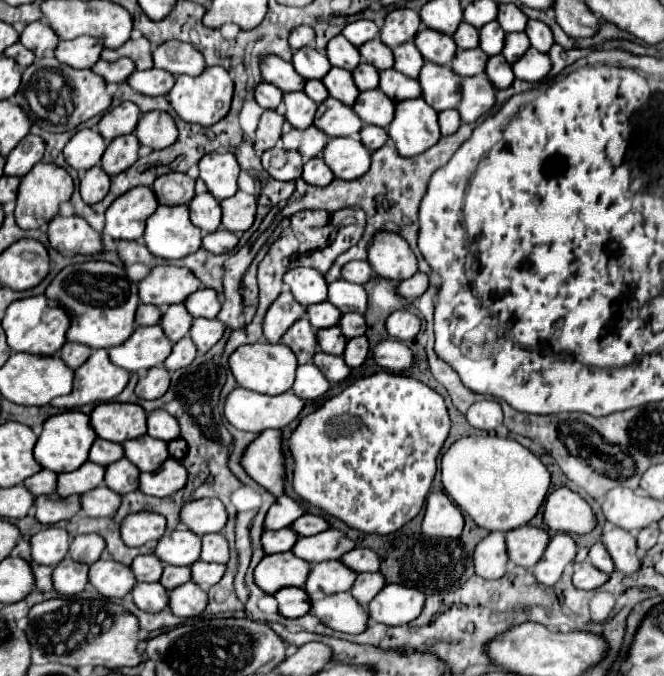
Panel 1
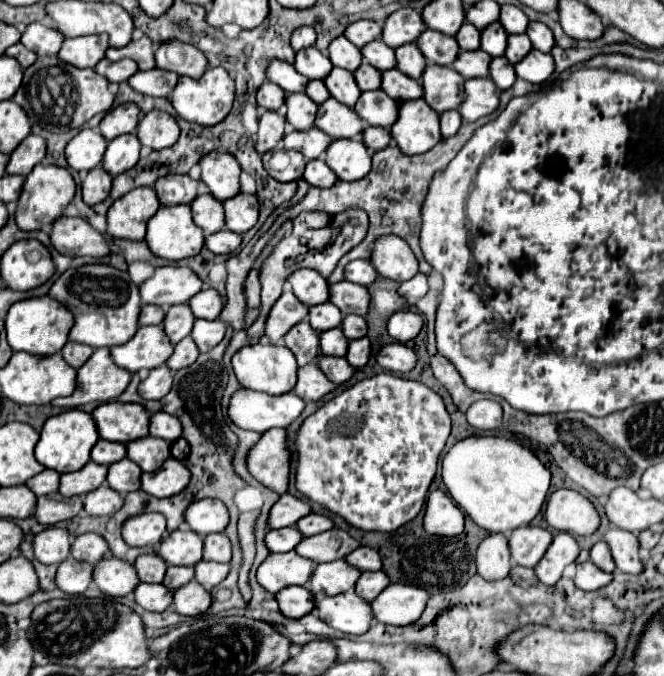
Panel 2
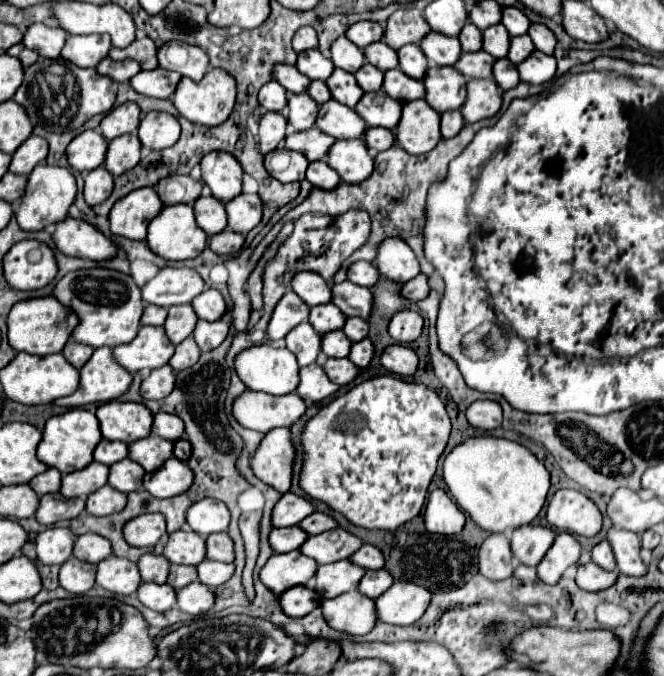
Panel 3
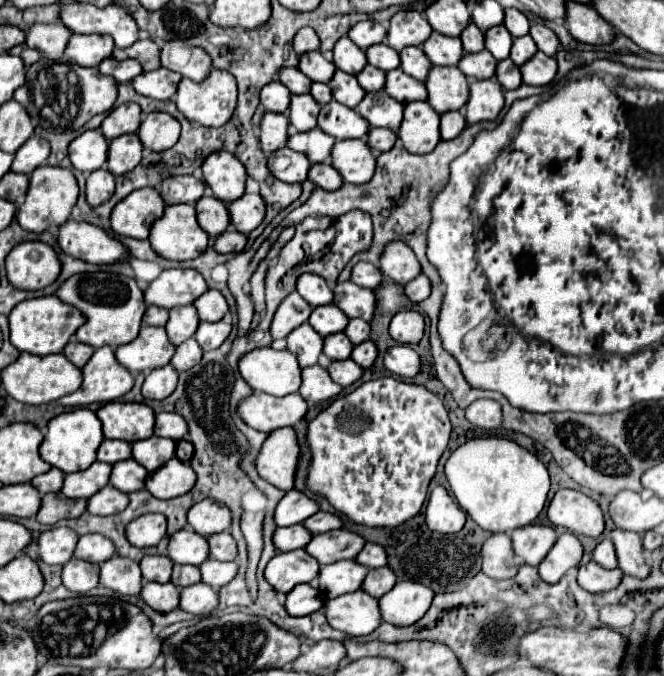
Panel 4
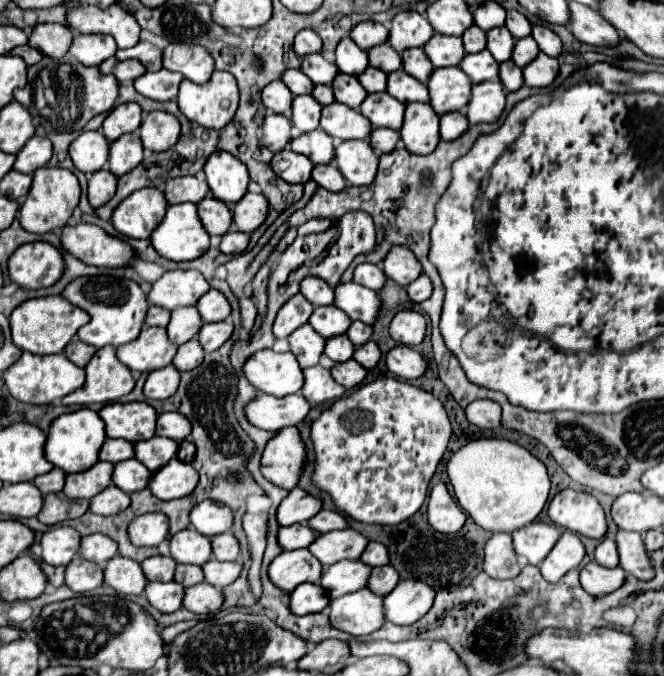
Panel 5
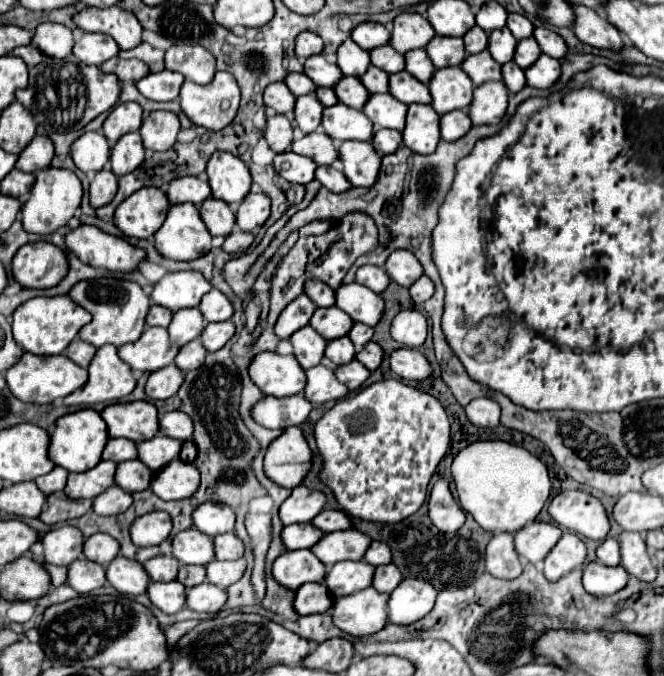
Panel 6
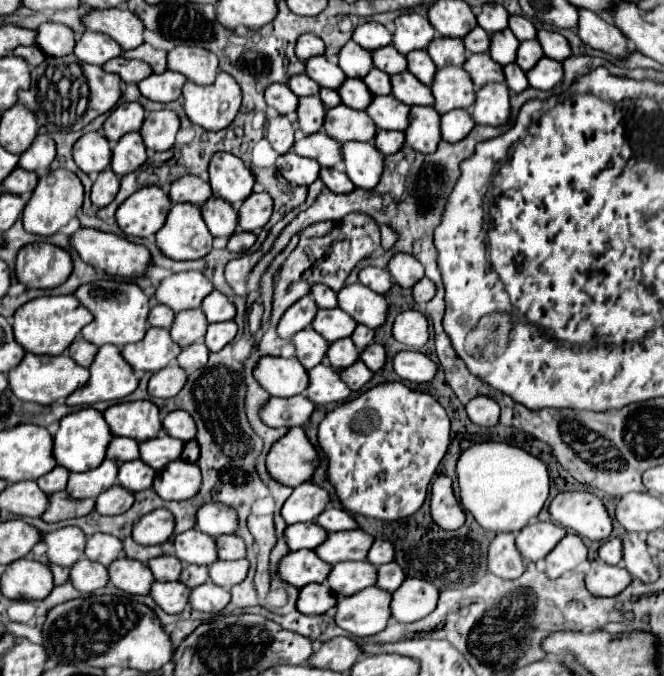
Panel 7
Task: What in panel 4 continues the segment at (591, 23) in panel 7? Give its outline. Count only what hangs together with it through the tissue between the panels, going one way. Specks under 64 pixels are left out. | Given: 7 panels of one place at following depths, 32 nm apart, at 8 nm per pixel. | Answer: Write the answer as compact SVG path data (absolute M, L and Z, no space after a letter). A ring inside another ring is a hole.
M566 4L566 28L568 32L586 44L610 44L616 38L614 28L588 4Z

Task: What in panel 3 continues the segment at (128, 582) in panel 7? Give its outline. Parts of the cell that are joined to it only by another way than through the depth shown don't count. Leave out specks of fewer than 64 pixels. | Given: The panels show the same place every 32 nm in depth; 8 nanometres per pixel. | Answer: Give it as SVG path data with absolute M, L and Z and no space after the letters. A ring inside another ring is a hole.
M110 556L98 564L96 584L114 594L134 594L140 582L142 578L138 566L126 558Z

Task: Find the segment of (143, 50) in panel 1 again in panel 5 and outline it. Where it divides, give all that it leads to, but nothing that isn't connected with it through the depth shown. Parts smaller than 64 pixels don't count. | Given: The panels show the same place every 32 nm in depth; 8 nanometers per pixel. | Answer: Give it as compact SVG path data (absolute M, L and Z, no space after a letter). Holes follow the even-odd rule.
M138 42L136 46L128 48L128 50L118 50L116 52L118 60L126 60L126 58L136 58L142 64L146 64L146 68L150 72L156 72L162 68L162 50L152 46L150 42Z

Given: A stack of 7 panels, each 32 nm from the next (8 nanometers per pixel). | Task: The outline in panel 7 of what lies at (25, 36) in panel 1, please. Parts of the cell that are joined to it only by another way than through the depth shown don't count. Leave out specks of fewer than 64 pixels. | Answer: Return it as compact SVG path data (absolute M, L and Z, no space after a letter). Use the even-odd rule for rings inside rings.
M46 22L38 28L36 46L48 56L56 56L56 58L68 56L68 54L72 54L74 44L76 44L74 32L64 24Z

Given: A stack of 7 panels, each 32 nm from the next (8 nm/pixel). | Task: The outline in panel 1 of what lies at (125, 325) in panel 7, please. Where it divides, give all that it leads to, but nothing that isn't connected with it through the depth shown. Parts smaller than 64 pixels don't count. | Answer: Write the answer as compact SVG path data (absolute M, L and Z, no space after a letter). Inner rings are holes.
M92 260L66 266L46 290L46 298L60 302L72 312L72 326L66 334L70 342L82 342L92 350L124 344L136 328L136 310L140 306L138 286L128 278L124 268L110 262Z

